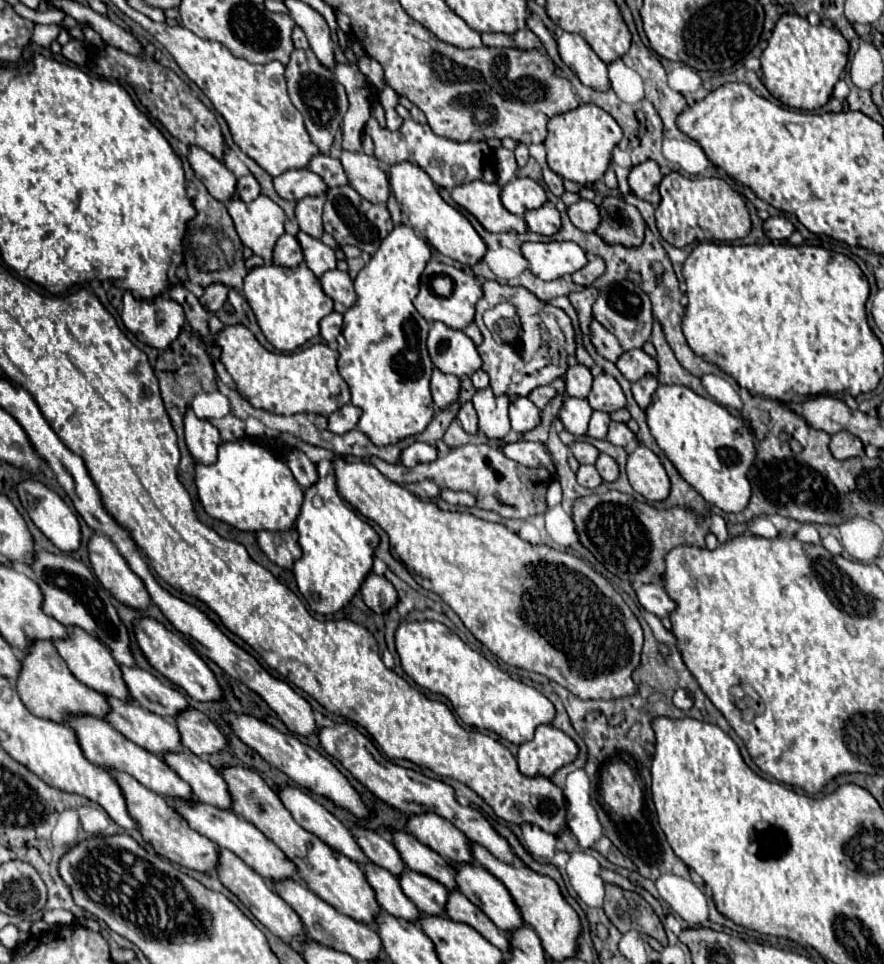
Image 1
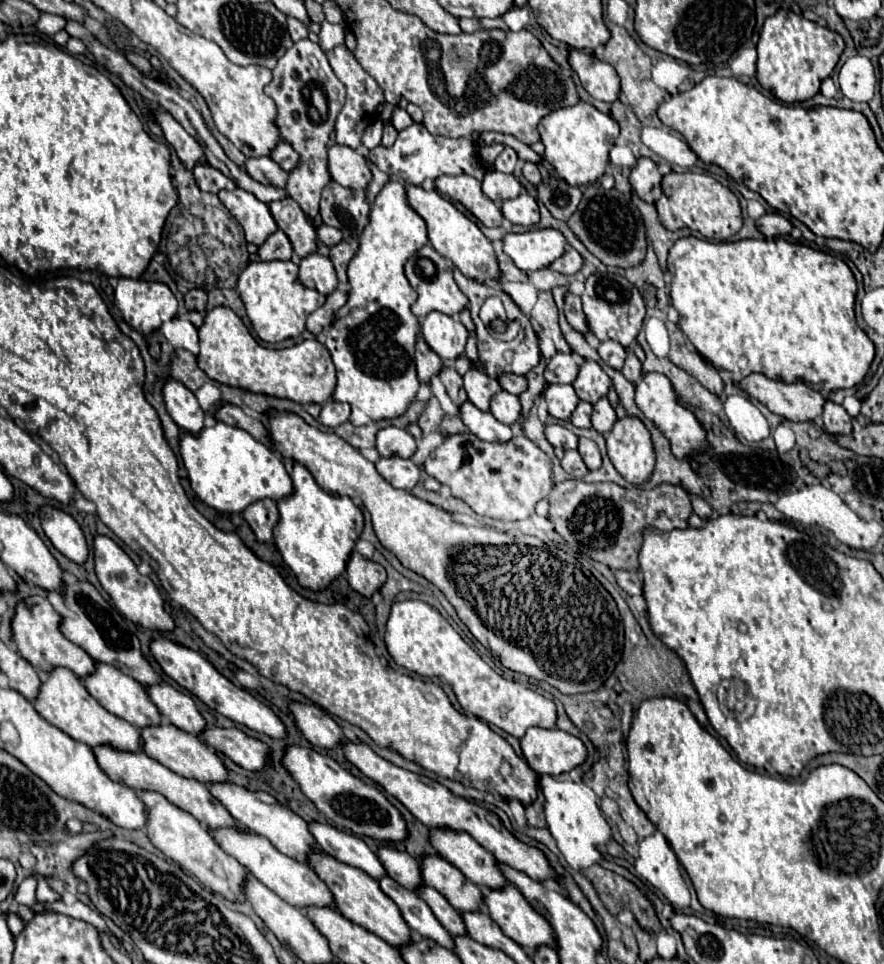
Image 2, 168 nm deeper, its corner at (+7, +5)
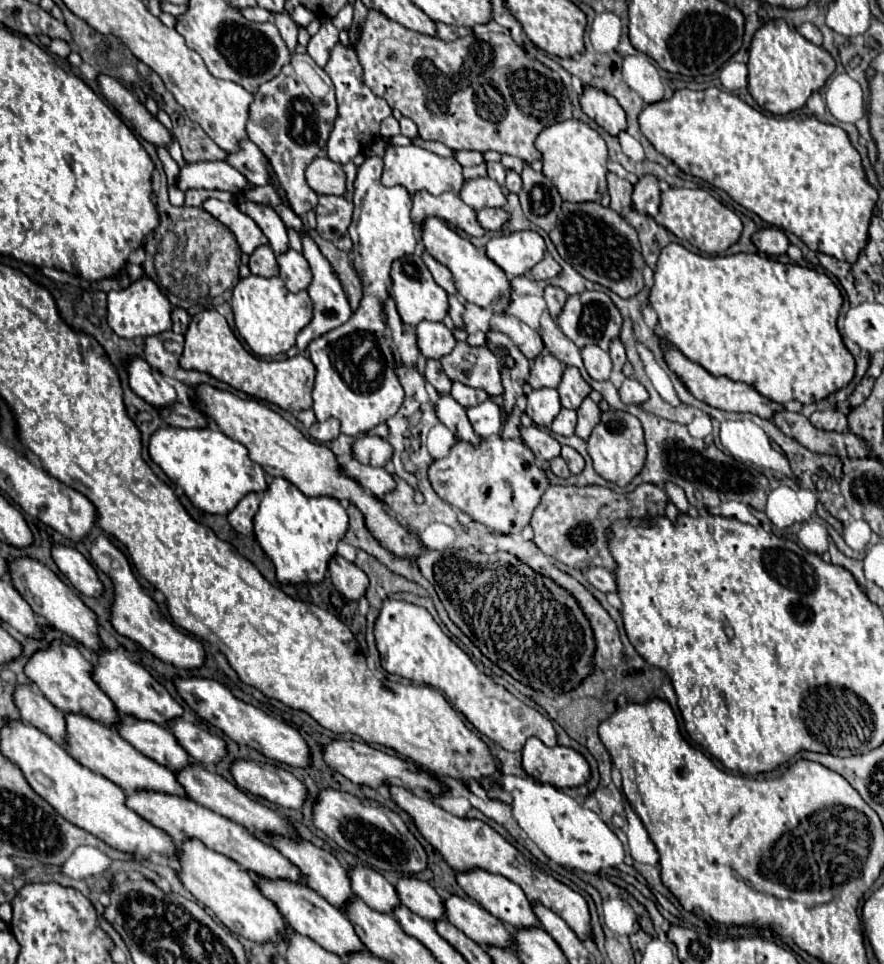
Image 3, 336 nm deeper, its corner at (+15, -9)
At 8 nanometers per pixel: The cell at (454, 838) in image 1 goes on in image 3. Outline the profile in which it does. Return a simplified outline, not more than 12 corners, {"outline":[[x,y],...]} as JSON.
{"outline":[[473,868],[457,884],[509,928],[537,926],[523,890]]}

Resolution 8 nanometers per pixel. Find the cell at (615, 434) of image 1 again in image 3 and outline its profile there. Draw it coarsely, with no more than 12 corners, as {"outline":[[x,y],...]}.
{"outline":[[591,400],[577,408],[577,436],[587,440],[601,422],[601,410]]}

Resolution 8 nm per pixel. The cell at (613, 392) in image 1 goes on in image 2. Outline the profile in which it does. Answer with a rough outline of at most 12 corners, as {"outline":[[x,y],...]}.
{"outline":[[587,360],[573,382],[575,394],[595,404],[609,392],[603,368]]}

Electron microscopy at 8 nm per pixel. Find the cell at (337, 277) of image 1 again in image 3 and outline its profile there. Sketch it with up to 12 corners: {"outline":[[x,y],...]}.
{"outline":[[303,254],[277,256],[289,292],[309,288],[313,274]]}

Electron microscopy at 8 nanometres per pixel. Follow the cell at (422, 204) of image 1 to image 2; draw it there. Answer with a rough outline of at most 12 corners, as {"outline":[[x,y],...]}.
{"outline":[[407,186],[431,246],[467,278],[501,278],[491,242],[439,192]]}

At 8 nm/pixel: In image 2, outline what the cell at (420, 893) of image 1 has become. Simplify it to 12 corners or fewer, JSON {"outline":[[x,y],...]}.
{"outline":[[431,886],[417,894],[429,904],[437,920],[463,936],[461,914]]}

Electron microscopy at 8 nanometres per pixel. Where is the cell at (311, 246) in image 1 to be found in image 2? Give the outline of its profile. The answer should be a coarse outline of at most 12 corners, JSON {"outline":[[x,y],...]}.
{"outline":[[295,200],[271,202],[299,258],[317,250],[315,228]]}

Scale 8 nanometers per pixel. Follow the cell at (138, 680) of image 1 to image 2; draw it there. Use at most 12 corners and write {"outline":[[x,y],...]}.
{"outline":[[169,684],[147,686],[165,722],[203,734],[193,698]]}

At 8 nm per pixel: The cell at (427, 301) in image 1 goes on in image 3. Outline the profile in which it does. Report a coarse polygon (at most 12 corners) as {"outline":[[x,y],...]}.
{"outline":[[421,252],[393,262],[393,300],[401,320],[441,322],[447,292]]}

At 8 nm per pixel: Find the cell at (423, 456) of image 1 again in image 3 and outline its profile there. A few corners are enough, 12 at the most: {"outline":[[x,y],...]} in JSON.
{"outline":[[361,436],[353,454],[361,464],[385,466],[393,446],[379,436]]}

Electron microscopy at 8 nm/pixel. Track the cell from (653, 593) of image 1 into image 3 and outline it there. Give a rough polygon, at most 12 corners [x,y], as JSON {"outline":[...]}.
{"outline":[[605,568],[585,570],[587,578],[603,594],[617,592],[617,580]]}

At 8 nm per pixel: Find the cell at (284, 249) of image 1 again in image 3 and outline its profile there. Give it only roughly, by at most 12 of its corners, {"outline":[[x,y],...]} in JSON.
{"outline":[[259,246],[249,260],[257,276],[277,276],[279,264],[271,246]]}

